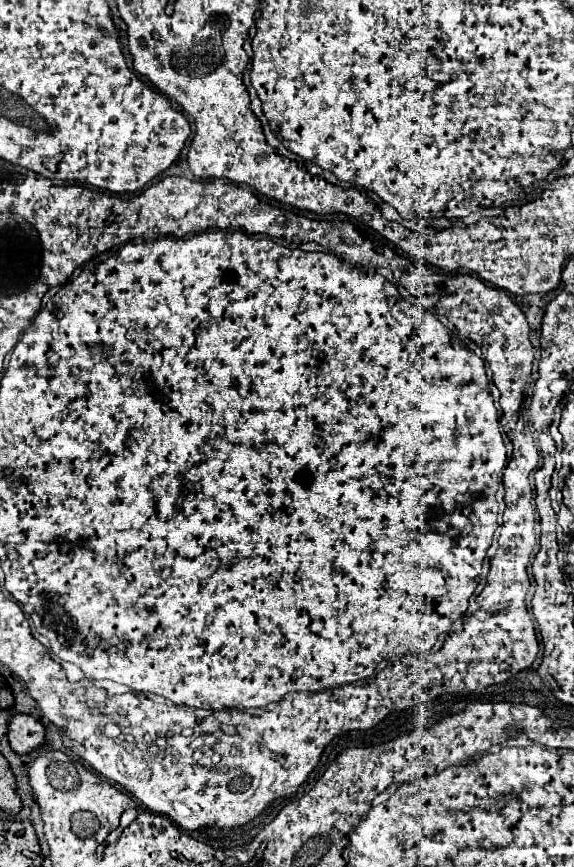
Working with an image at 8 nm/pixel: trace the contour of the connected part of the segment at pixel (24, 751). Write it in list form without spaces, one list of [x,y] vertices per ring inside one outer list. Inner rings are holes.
[[[15,715],[9,721],[9,743],[17,755],[29,755],[31,751],[49,745],[45,725],[31,715]]]

